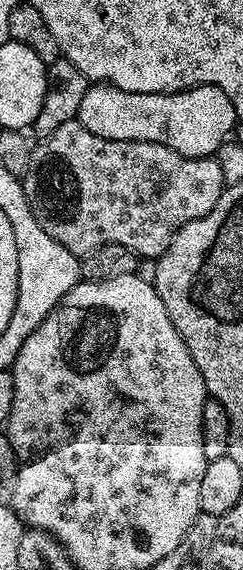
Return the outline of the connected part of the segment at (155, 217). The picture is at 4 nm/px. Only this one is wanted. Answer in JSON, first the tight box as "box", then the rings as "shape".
{"box":[20,119,226,259],"shape":[[[76,119],[64,123],[64,127],[56,127],[56,131],[52,131],[52,135],[41,138],[31,148],[28,171],[22,174],[20,180],[24,195],[30,204],[32,215],[40,223],[40,227],[44,227],[46,234],[52,239],[56,239],[56,243],[60,243],[68,251],[72,251],[76,255],[85,255],[105,245],[119,245],[128,251],[132,251],[140,259],[161,257],[162,252],[167,249],[172,243],[172,239],[180,231],[180,227],[184,227],[184,223],[192,223],[192,219],[200,219],[204,215],[208,215],[208,211],[212,211],[212,207],[216,207],[216,199],[220,199],[222,190],[226,185],[220,163],[214,157],[185,157],[160,143],[104,139],[100,135],[92,135],[92,131],[88,131],[88,127],[84,127]]]}

